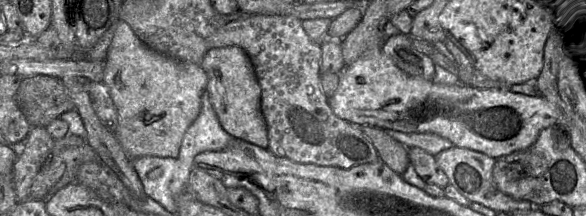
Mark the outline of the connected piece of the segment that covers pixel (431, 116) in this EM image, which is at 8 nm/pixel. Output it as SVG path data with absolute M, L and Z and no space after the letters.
M375 49L367 52L364 56L352 63L342 71L340 75L340 82L335 93L328 99L329 106L332 112L339 118L344 119L352 124L359 124L363 126L373 126L384 130L396 130L404 133L434 133L443 138L448 139L456 147L468 148L478 151L497 159L501 156L511 154L512 152L525 150L532 146L538 139L540 132L551 126L560 127L561 110L550 103L545 97L541 95L528 96L520 93L515 93L507 88L475 88L464 84L445 85L435 83L433 80L426 80L419 76L411 76L400 70L381 50Z

